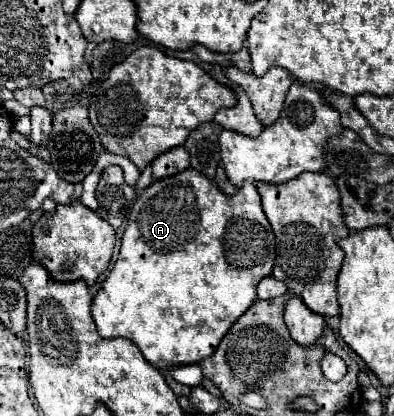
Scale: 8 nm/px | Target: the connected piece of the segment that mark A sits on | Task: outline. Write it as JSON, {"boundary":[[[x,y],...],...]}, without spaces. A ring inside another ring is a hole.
{"boundary":[[[189,168],[175,174],[175,176],[169,176],[167,180],[155,180],[135,200],[133,210],[129,214],[125,236],[121,240],[119,258],[113,264],[113,270],[109,272],[105,282],[101,284],[99,294],[93,298],[91,312],[93,312],[95,326],[97,326],[97,334],[101,338],[127,338],[127,340],[131,340],[141,350],[145,360],[149,364],[153,364],[155,368],[159,368],[159,370],[171,370],[175,366],[197,364],[199,360],[211,356],[217,350],[219,342],[229,332],[233,322],[241,314],[245,314],[247,308],[257,300],[257,284],[259,284],[261,278],[271,274],[273,264],[275,264],[275,236],[273,236],[271,224],[269,224],[269,220],[267,220],[267,216],[265,216],[265,212],[261,208],[261,198],[259,198],[255,182],[247,182],[243,188],[237,190],[235,196],[225,196],[223,192],[219,192],[219,188],[217,188],[217,184],[213,180],[207,180],[207,176],[199,176],[197,172],[191,172]]]}

